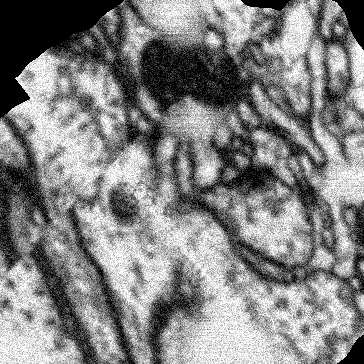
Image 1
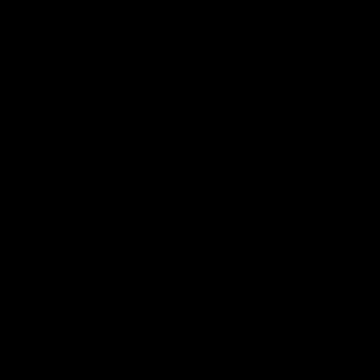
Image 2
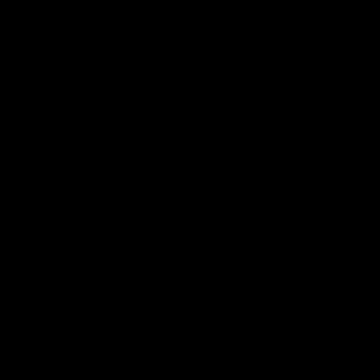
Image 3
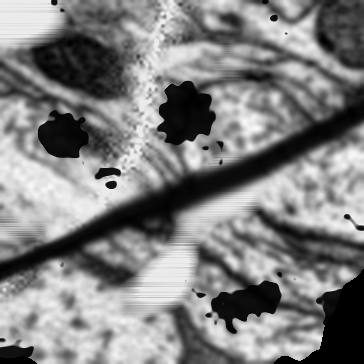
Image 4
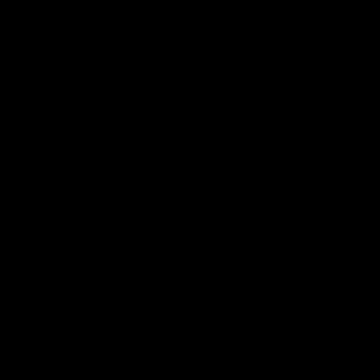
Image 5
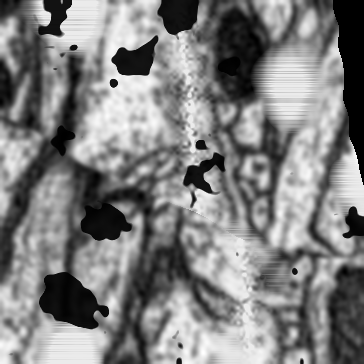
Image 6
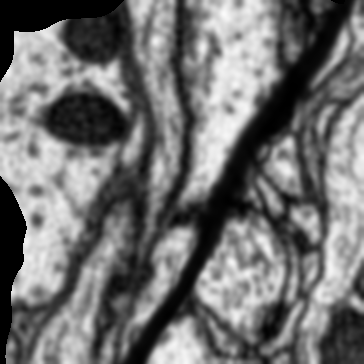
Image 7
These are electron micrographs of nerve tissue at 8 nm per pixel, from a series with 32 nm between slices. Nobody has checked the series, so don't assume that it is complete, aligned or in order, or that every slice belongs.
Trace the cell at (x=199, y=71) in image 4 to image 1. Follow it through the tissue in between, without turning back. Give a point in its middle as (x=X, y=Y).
(x=272, y=151)

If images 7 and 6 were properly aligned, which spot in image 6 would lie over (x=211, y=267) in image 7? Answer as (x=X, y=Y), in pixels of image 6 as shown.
(x=200, y=245)

